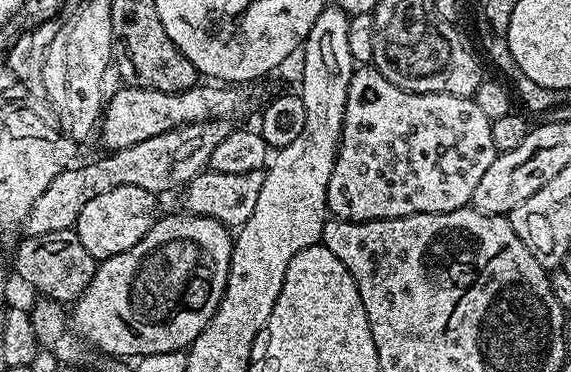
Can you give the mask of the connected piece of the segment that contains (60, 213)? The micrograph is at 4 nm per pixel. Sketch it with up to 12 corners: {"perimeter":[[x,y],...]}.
{"perimeter":[[181,125],[65,169],[36,199],[27,237],[64,233],[112,187],[185,187],[230,134]]}

